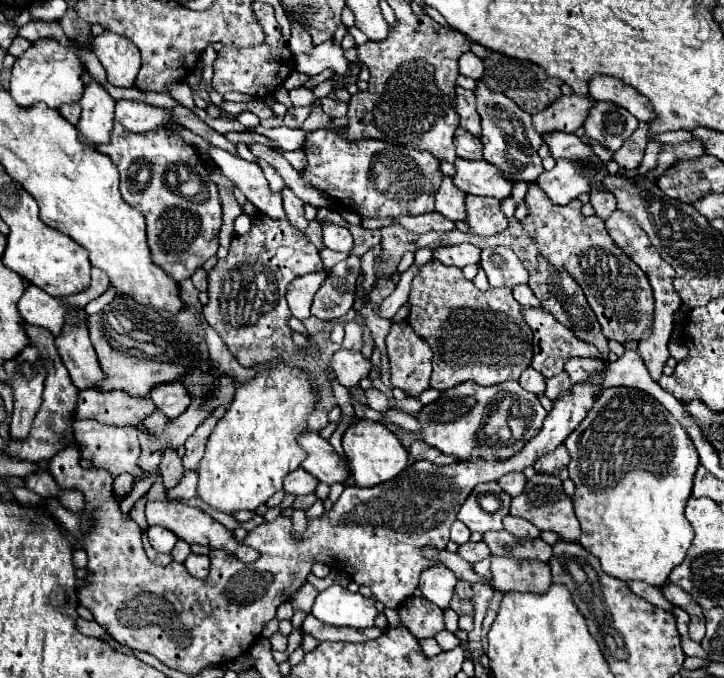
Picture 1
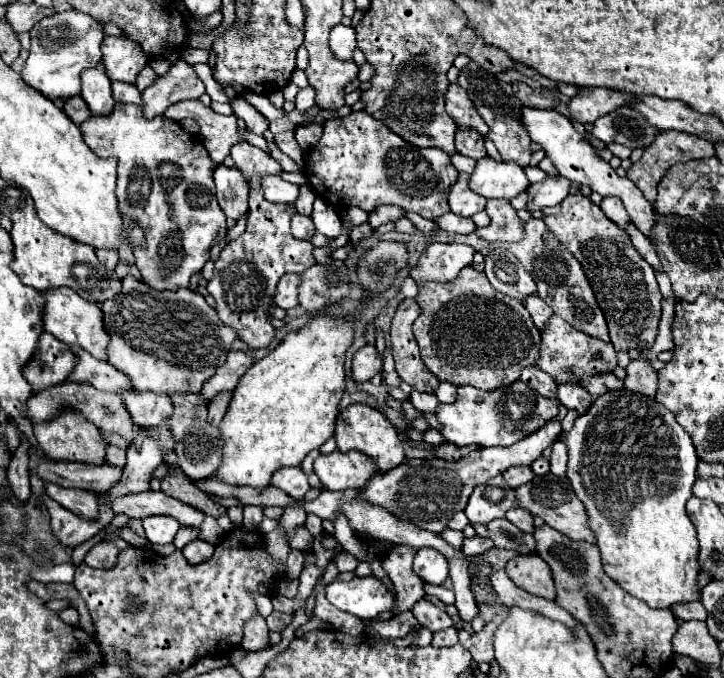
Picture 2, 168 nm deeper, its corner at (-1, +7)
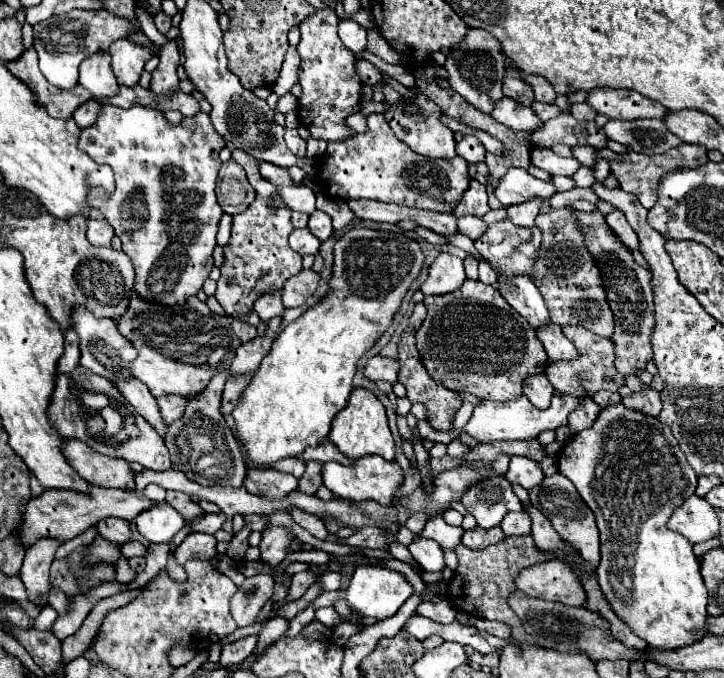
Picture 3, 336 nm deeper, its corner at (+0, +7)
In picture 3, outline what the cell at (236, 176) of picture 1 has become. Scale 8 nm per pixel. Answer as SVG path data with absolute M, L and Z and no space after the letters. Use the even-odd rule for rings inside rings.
M279 187L279 193L289 209L307 215L315 211L315 193L309 187Z

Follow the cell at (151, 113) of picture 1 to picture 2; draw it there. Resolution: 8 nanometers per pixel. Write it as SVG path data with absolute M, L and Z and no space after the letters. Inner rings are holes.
M176 61L166 75L156 79L146 91L142 91L142 113L146 119L164 115L164 111L184 99L198 99L206 91L204 83L186 61Z

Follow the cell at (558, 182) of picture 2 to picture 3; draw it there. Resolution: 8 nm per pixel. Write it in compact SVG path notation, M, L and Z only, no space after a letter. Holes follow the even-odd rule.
M533 199L533 201L521 203L521 205L511 205L507 209L507 219L513 221L513 225L517 225L517 227L533 227L541 203L543 203L543 199Z

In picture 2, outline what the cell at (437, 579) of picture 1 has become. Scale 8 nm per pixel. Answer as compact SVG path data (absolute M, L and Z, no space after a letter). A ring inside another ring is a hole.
M424 547L414 557L414 573L430 585L442 585L448 579L448 561L438 551Z

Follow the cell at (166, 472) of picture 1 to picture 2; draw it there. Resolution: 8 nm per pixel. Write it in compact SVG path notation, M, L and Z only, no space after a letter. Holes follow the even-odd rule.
M168 465L168 473L164 475L162 483L162 491L174 499L182 499L182 503L188 503L200 511L204 511L210 517L220 517L226 515L226 507L216 505L204 491L200 491L198 487L194 487L194 481L184 475L184 471L178 465Z

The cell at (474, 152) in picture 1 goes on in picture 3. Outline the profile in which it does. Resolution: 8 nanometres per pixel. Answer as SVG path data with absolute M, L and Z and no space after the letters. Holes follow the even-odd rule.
M465 135L459 143L457 143L457 155L463 157L467 163L479 163L485 161L485 147L483 143L475 137L475 135Z

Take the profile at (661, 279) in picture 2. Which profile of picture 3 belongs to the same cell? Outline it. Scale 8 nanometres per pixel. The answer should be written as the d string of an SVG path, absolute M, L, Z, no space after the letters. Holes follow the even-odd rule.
M619 209L613 211L613 213L609 213L609 215L605 217L605 221L607 221L607 225L615 231L615 235L617 235L627 247L631 247L631 249L637 249L637 247L639 247L639 239L637 239L637 235L635 235L635 231L629 227L625 215L621 215Z

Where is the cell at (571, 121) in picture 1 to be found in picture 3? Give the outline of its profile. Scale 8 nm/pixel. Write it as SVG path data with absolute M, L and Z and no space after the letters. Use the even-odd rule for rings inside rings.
M593 89L589 91L587 103L601 115L607 115L609 119L653 119L659 117L663 119L669 111L661 103L653 103L645 95L629 89Z

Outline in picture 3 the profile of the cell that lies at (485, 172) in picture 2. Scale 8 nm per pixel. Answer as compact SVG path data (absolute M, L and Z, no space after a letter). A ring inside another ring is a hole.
M509 169L507 175L501 179L501 185L495 189L497 199L509 207L519 205L535 197L551 197L555 195L555 187L551 181L541 181L533 175L529 175L525 169Z

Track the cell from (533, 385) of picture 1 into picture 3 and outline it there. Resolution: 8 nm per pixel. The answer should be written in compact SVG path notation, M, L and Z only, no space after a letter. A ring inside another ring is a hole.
M545 373L533 375L533 377L525 379L525 383L523 383L523 395L539 409L547 409L549 407L553 393L555 393L555 389L549 383Z

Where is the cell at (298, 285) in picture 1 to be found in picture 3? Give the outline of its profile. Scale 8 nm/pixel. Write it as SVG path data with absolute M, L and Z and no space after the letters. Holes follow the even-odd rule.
M273 291L273 293L261 295L261 299L257 299L253 311L259 315L261 321L269 321L275 315L283 315L285 307L281 303L281 291Z

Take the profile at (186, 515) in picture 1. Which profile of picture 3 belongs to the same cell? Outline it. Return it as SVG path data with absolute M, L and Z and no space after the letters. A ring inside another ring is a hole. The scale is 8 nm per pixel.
M91 485L91 495L83 495L83 493L75 493L75 491L55 491L55 489L43 491L39 497L33 497L27 503L23 523L17 529L19 543L25 549L29 549L37 539L43 539L43 537L65 543L65 541L81 535L89 527L95 527L101 519L119 517L119 519L133 521L141 511L145 511L149 507L153 507L153 503L149 499L143 499L135 491L121 491L121 489L113 491L113 489L103 489L103 487L95 487L95 485Z

